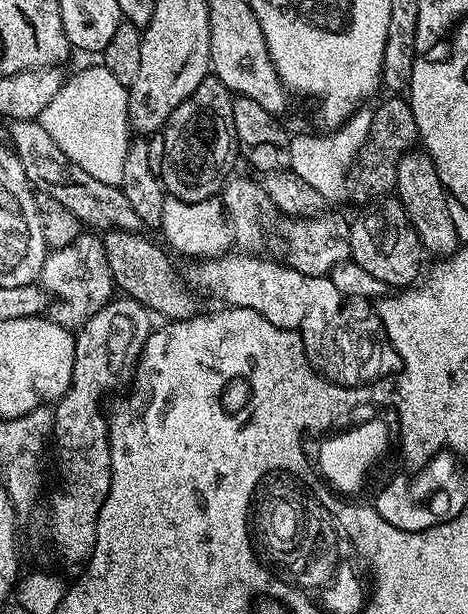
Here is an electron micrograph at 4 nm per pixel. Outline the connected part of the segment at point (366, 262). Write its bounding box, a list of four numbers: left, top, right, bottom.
[349,202,423,286]

